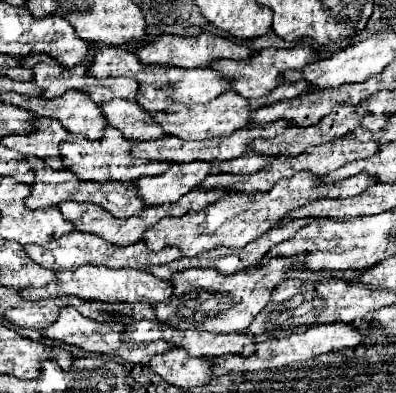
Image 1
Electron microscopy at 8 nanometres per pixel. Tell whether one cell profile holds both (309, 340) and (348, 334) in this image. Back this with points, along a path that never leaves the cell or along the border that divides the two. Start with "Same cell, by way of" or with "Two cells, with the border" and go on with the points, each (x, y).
Same cell, by way of (328, 335)

